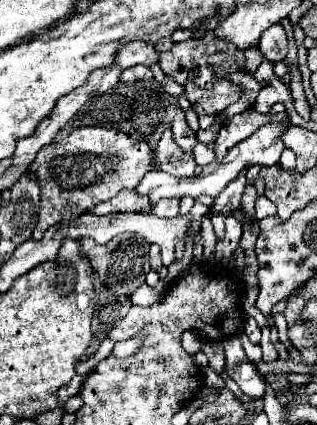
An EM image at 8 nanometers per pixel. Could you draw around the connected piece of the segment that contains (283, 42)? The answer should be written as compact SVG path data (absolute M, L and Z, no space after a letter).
M281 24L271 26L269 30L263 32L259 40L259 50L265 54L269 62L281 62L287 54L287 36Z

